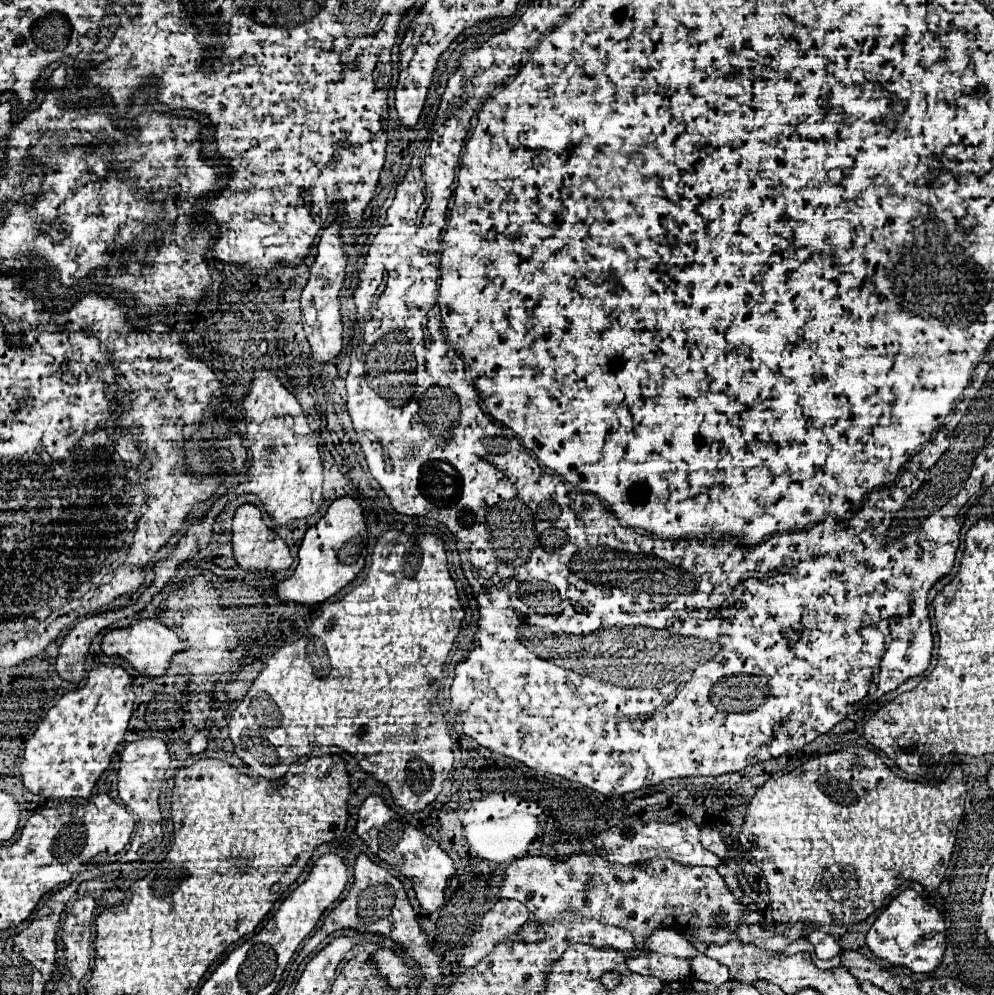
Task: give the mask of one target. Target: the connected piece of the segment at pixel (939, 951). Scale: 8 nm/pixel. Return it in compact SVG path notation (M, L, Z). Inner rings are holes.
M904 890L872 924L866 934L866 946L876 958L886 960L890 966L904 966L916 974L932 972L942 962L946 950L944 918L918 892Z

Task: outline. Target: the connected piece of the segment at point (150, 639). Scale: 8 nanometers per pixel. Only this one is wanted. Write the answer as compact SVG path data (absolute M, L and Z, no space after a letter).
M142 620L130 628L110 630L110 632L106 632L106 636L102 640L102 652L106 656L124 658L126 662L130 662L130 666L136 668L138 674L148 676L148 678L164 676L168 666L170 666L172 656L176 652L184 652L184 650L188 650L188 644L184 640L180 640L170 628L160 624L158 620Z

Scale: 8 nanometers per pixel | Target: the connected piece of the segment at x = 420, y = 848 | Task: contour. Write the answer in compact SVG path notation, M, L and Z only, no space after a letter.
M370 796L360 806L356 834L358 838L366 842L372 854L376 854L386 864L394 866L402 876L410 880L416 892L416 900L426 912L434 912L446 902L444 890L446 890L448 880L454 874L452 858L434 840L430 840L422 830L398 820L398 814L390 810L380 796Z

